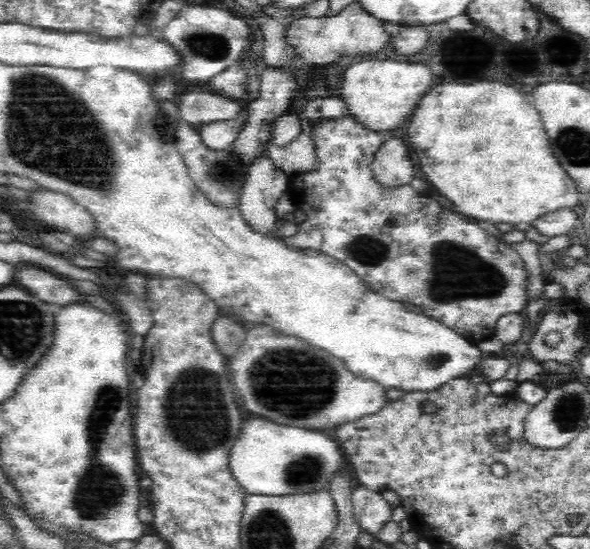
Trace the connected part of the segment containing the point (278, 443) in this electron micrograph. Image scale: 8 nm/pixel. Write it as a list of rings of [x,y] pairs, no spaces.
[[[247,419],[230,455],[232,476],[246,494],[264,496],[305,495],[327,492],[337,476],[347,478],[351,486],[358,484],[352,467],[341,453],[340,445],[319,430],[287,427],[265,419]]]

